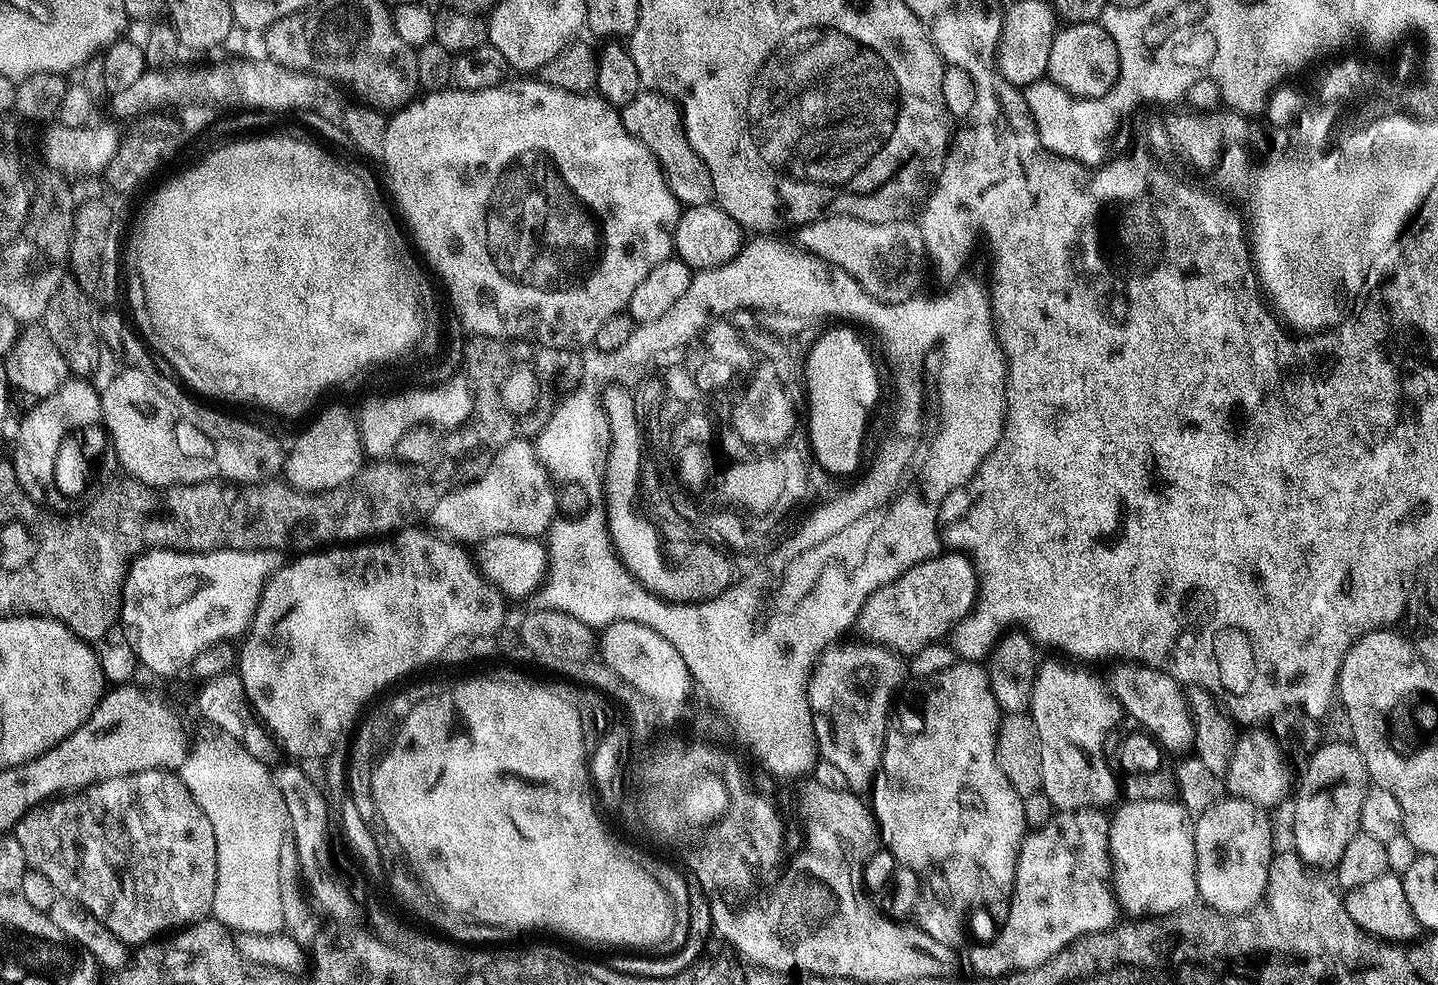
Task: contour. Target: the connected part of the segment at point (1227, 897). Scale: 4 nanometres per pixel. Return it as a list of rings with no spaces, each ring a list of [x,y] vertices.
[[[1225,798],[1195,817],[1196,891],[1199,899],[1215,912],[1243,916],[1264,899],[1274,859],[1268,816],[1254,802]]]

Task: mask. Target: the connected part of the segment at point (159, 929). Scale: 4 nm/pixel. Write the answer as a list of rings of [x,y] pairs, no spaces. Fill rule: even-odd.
[[[155,768],[154,770],[142,770],[134,774],[126,774],[118,778],[102,780],[89,785],[85,791],[77,791],[75,794],[65,795],[63,798],[53,799],[43,806],[31,808],[24,817],[17,822],[14,835],[22,846],[27,867],[38,874],[46,874],[50,882],[54,882],[57,893],[68,896],[71,900],[78,901],[83,908],[90,910],[92,914],[112,931],[126,946],[143,946],[173,930],[184,930],[189,926],[199,925],[212,916],[214,906],[215,882],[216,882],[216,848],[214,829],[209,818],[198,806],[198,802],[190,794],[175,771]]]

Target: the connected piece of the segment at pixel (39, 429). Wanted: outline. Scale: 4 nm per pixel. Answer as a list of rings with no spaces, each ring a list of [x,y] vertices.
[[[69,378],[62,387],[54,390],[54,394],[50,394],[45,400],[35,401],[31,405],[33,408],[20,416],[20,429],[14,441],[16,477],[25,494],[41,508],[51,510],[54,506],[64,504],[58,492],[54,490],[50,476],[58,438],[68,426],[104,426],[104,411],[100,405],[100,397],[101,393],[92,382],[84,378]]]

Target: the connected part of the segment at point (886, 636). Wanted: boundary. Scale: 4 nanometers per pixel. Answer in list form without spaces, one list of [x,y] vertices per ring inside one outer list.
[[[945,551],[932,560],[922,562],[894,582],[879,588],[860,607],[854,625],[865,641],[888,648],[904,658],[918,650],[943,641],[956,621],[973,607],[978,591],[976,572],[967,556]]]

